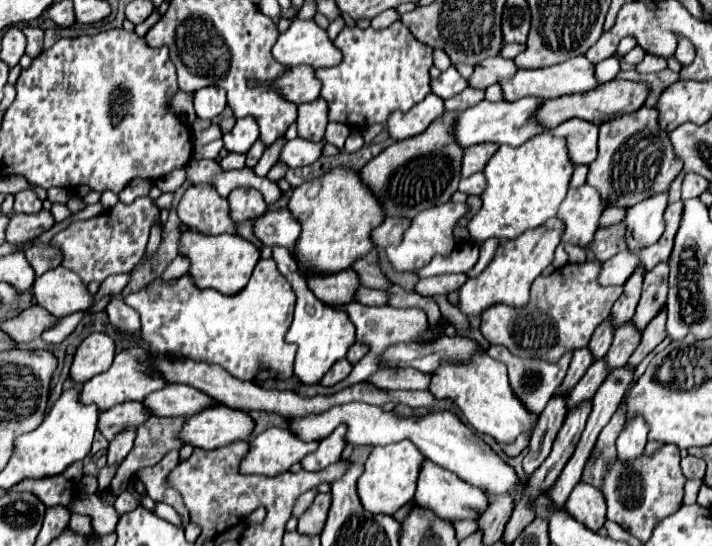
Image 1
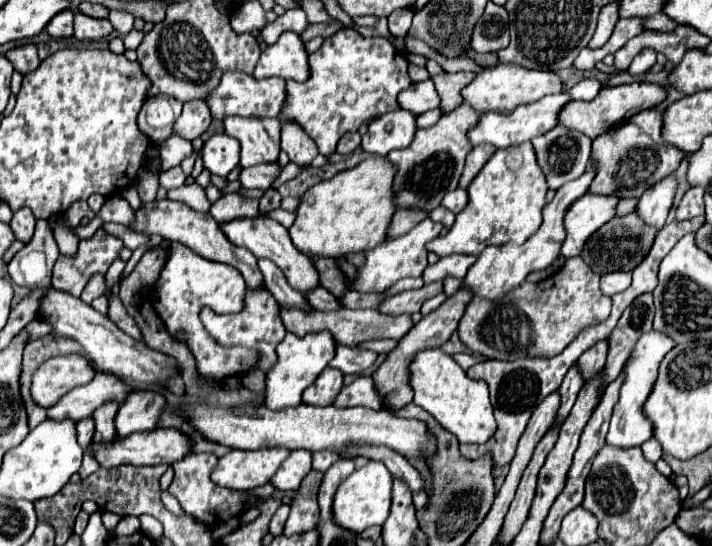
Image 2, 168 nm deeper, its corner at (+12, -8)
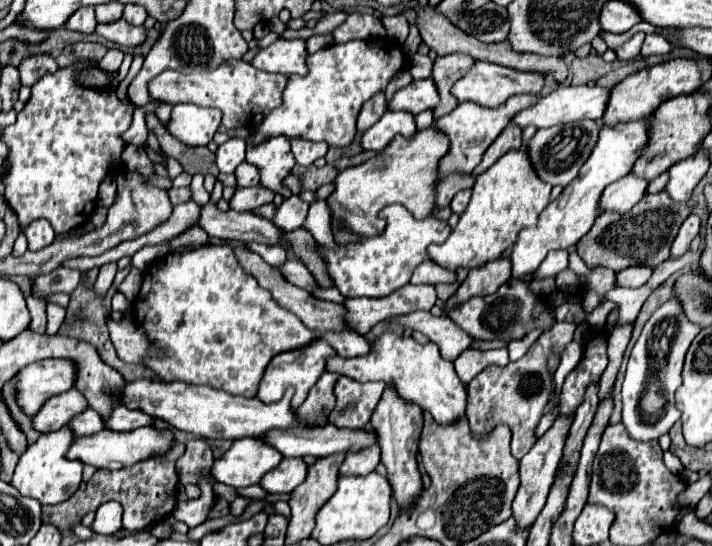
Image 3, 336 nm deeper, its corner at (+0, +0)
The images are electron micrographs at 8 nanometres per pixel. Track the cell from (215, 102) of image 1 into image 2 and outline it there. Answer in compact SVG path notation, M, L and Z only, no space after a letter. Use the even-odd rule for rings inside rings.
M190 100L190 102L184 102L182 114L174 124L174 132L186 140L194 140L206 132L210 122L212 122L212 116L210 116L208 104L204 100Z

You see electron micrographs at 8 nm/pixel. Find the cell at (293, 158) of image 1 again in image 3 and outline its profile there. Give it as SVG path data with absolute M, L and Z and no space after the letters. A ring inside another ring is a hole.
M242 162L238 168L236 168L236 188L246 188L246 186L258 186L258 178L256 178L256 166L248 164L248 162Z

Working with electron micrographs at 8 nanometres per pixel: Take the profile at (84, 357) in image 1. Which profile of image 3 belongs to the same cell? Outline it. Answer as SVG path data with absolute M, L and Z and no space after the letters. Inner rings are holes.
M46 358L16 372L12 384L20 410L32 416L50 396L74 388L74 380L76 372L72 372L72 362Z

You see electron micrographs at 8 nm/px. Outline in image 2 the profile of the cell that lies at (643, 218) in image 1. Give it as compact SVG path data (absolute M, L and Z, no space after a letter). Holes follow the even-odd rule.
M672 176L664 178L664 182L658 182L656 186L648 188L636 206L636 214L640 216L640 220L644 220L644 224L660 230L666 224L668 212L672 208L674 192L676 192L676 180Z

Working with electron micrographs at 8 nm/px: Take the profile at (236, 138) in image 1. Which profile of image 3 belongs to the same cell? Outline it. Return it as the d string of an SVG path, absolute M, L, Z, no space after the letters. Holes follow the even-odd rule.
M230 138L226 144L218 146L216 166L224 174L234 174L236 166L244 162L244 156L246 156L246 142L242 138Z

